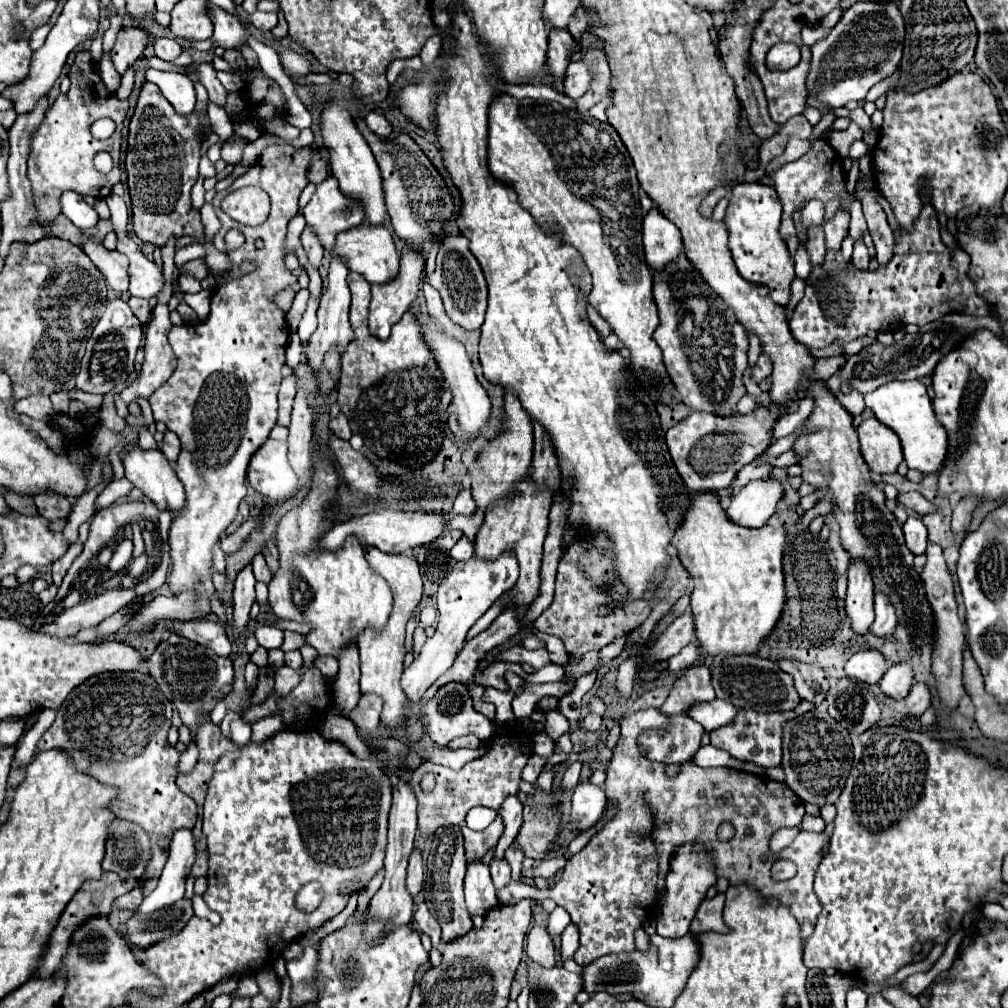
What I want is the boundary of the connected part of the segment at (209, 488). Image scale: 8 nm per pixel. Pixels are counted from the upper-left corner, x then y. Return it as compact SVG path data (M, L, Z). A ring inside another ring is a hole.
M269 145L249 173L215 195L213 205L221 219L221 229L213 239L215 249L231 257L231 271L239 271L239 265L247 259L255 261L257 269L215 289L211 313L203 325L181 325L169 331L169 343L179 363L169 381L149 397L149 403L153 419L163 421L167 429L175 431L183 447L177 459L177 477L185 487L185 507L175 513L169 531L173 571L169 573L167 587L173 595L201 589L201 577L211 575L211 549L235 519L239 501L247 493L245 471L249 459L275 427L277 391L289 329L283 311L273 305L271 297L297 281L297 277L285 269L283 243L287 223L299 211L299 195L309 183L309 165L309 149L293 151L291 145ZM247 185L257 185L271 197L269 219L259 227L241 225L219 207L225 195ZM233 227L245 233L245 245L229 251L225 247L225 235ZM255 239L263 239L265 247L261 251L255 249Z

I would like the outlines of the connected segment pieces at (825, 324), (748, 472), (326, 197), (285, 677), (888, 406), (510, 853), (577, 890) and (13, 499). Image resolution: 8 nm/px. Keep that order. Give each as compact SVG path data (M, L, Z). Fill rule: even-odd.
M927 203L919 217L913 223L911 231L901 231L901 237L895 243L893 259L887 265L879 265L875 271L871 269L857 269L851 261L845 261L841 251L827 253L823 263L811 269L805 285L805 297L795 307L793 319L789 321L789 329L793 337L805 345L807 349L815 347L827 347L835 339L841 339L843 343L849 343L867 331L895 331L903 329L905 325L913 323L917 327L923 327L947 313L967 313L967 315L989 315L991 305L975 293L973 281L969 281L967 271L969 269L969 257L959 247L947 247L939 237L939 221L935 215L935 209Z
M747 465L747 467L743 467L743 469L735 475L735 481L733 481L733 495L739 493L749 481L755 481L755 479L767 479L767 477L769 477L769 471L771 471L769 465L761 465L761 467Z
M327 177L317 185L311 201L303 207L303 217L307 225L315 227L323 247L331 251L337 233L361 225L365 213L359 201L339 191L335 177Z
M281 667L275 671L275 693L277 697L285 697L291 693L291 689L301 681L301 671L295 671L291 667Z
M919 379L891 381L887 385L881 385L873 393L866 394L864 402L869 409L873 409L875 417L881 423L891 427L899 435L909 469L917 469L923 475L941 471L947 457L947 431L943 431L943 425L937 421L931 399L927 395L927 387Z
M513 843L507 851L505 851L505 859L511 863L511 877L513 880L522 882L524 879L521 875L521 861L523 861L523 849L517 845L517 843Z
M645 709L645 711L637 711L637 713L633 713L633 715L627 715L627 717L623 717L623 719L619 721L619 725L621 725L621 739L619 739L619 743L617 743L617 747L615 747L615 751L613 751L611 763L607 765L607 781L605 781L605 785L603 785L603 789L605 789L605 793L607 793L607 799L609 799L609 801L615 799L615 801L619 803L619 811L617 811L617 815L615 815L613 821L609 821L579 853L575 853L575 855L567 861L561 879L555 883L555 887L549 889L549 897L551 897L557 905L565 907L565 909L569 911L569 915L571 915L571 921L579 927L581 939L579 939L579 949L577 949L577 953L575 953L575 957L573 957L575 963L579 963L579 965L589 965L591 961L595 961L597 957L603 957L603 955L607 955L607 953L619 953L619 951L633 951L633 949L635 949L635 937L633 937L633 933L635 933L637 927L643 925L643 921L645 921L647 917L657 915L657 909L659 909L659 905L661 905L661 901L663 901L663 893L665 893L665 877L667 877L665 873L669 871L671 853L673 853L679 845L685 845L685 843L699 843L699 845L711 849L711 853L715 855L715 863L717 863L717 877L727 877L729 883L747 883L747 885L755 887L763 897L779 897L779 901L783 901L783 905L787 905L787 907L791 909L791 913L797 917L799 927L801 927L801 933L803 933L803 939L807 939L807 937L813 933L817 915L821 913L821 903L819 903L819 899L817 899L817 895L815 895L815 891L813 891L813 877L815 877L815 871L817 871L819 861L823 859L823 849L825 849L825 845L829 843L829 837L827 837L825 833L799 831L797 837L793 839L793 843L791 843L789 847L785 847L785 849L779 851L777 855L771 853L769 841L771 841L773 833L779 831L781 827L799 827L799 825L801 825L801 819L803 819L803 815L805 815L805 809L803 809L803 801L801 801L785 783L773 781L773 779L769 779L769 777L757 777L757 775L745 773L745 771L729 771L729 769L723 769L723 767L701 769L701 767L697 767L697 765L693 765L693 763L689 763L689 761L683 763L683 769L681 769L681 773L679 773L677 777L673 777L673 779L665 777L665 765L659 765L659 763L655 763L655 761L649 761L647 757L641 757L641 753L639 753L639 749L637 749L637 737L639 737L639 733L643 733L645 729L657 729L657 727L665 725L665 719L667 719L667 715L663 715L661 711ZM723 821L729 821L729 823L735 827L735 835L733 835L733 839L729 839L729 841L725 841L725 843L719 843L719 841L717 841L717 825L721 825ZM775 859L791 859L791 861L799 867L797 877L793 877L793 879L789 879L789 881L783 881L783 883L773 881L769 871L771 871L771 865L775 863Z
M9 493L4 497L10 508L17 511L18 513L21 513L22 515L39 515L33 501L33 497L24 496L18 499L18 496L19 495L16 493Z

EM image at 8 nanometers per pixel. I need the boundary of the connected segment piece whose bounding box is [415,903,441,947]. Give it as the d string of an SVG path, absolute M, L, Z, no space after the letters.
M421 903L421 905L417 907L417 911L415 911L415 921L417 921L419 929L431 937L433 947L439 947L439 945L441 945L441 929L439 929L437 919L429 913L429 909L427 909L425 903Z

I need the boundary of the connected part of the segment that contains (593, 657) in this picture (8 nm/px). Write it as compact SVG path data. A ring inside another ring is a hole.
M589 651L589 653L585 653L581 659L579 659L579 663L577 665L565 665L565 677L583 677L583 675L587 675L587 673L591 673L595 667L599 667L601 665L601 661L599 661L601 657L599 657L599 651Z

